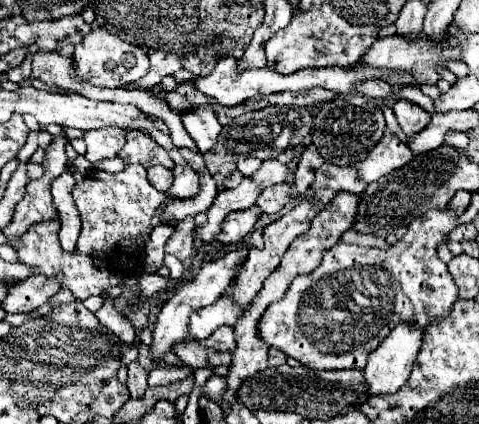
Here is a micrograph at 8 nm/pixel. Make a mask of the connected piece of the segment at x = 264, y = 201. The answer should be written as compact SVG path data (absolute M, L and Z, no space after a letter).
M276 184L274 186L265 188L263 194L259 196L259 208L265 214L275 214L279 210L283 210L289 200L291 200L291 186L289 184Z

